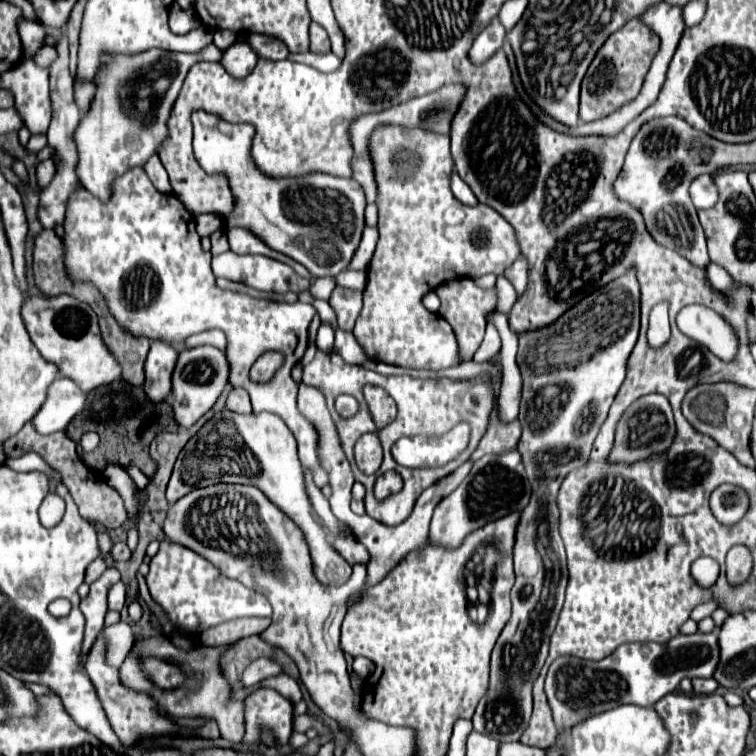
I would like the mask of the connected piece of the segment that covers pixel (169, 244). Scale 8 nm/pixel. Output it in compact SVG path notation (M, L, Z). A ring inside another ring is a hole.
M140 166L128 170L124 176L120 176L114 182L114 196L108 204L100 204L98 198L94 198L86 188L78 190L70 202L64 222L64 246L66 246L66 268L72 278L80 278L86 282L92 282L104 296L110 312L114 318L124 326L128 332L136 336L146 336L150 340L166 340L172 342L176 348L180 342L184 342L188 336L220 328L228 336L228 348L226 356L230 362L230 384L234 388L244 388L250 394L252 408L256 414L260 412L272 412L280 416L288 428L292 430L296 442L298 442L298 456L304 468L308 468L314 476L314 484L318 488L324 488L330 484L328 472L324 470L320 456L318 456L318 432L314 424L304 418L298 410L298 384L292 380L290 372L296 366L296 350L300 348L300 358L306 352L308 346L308 324L312 322L316 310L312 304L286 304L286 302L272 302L262 298L252 298L244 292L232 292L222 290L216 286L216 278L210 270L210 252L204 252L200 244L200 236L196 232L194 216L184 210L184 204L174 194L160 194L144 170ZM266 350L280 350L286 354L284 366L276 372L276 376L268 384L252 384L248 380L248 370L256 362L256 358Z

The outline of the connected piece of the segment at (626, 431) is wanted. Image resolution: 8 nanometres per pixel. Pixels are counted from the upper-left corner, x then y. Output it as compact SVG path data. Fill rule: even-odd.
M648 394L638 398L628 406L628 410L622 414L618 426L616 426L616 438L614 438L614 448L608 454L608 462L622 460L624 464L636 464L640 460L648 460L656 454L662 454L672 446L676 438L676 422L672 408L668 404L668 398L662 394ZM646 432L646 436L642 436Z

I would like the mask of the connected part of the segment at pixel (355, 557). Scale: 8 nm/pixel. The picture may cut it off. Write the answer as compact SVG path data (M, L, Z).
M352 536L346 538L346 540L336 538L336 540L332 540L332 546L352 564L356 564L356 562L364 562L366 564L368 562L368 550Z

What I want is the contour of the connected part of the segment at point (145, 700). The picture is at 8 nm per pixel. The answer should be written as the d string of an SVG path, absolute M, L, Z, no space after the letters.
M98 638L94 642L94 646L90 648L88 656L86 656L86 662L84 662L84 668L96 688L96 694L102 702L102 708L116 732L116 736L126 744L126 746L132 746L136 744L140 738L144 736L156 736L156 734L178 734L178 722L174 716L170 716L168 712L160 710L158 702L154 698L150 698L148 694L142 694L142 692L136 692L128 686L124 686L120 682L120 670L114 668L114 666L108 666L106 664L106 648L108 648L108 642L106 638Z

